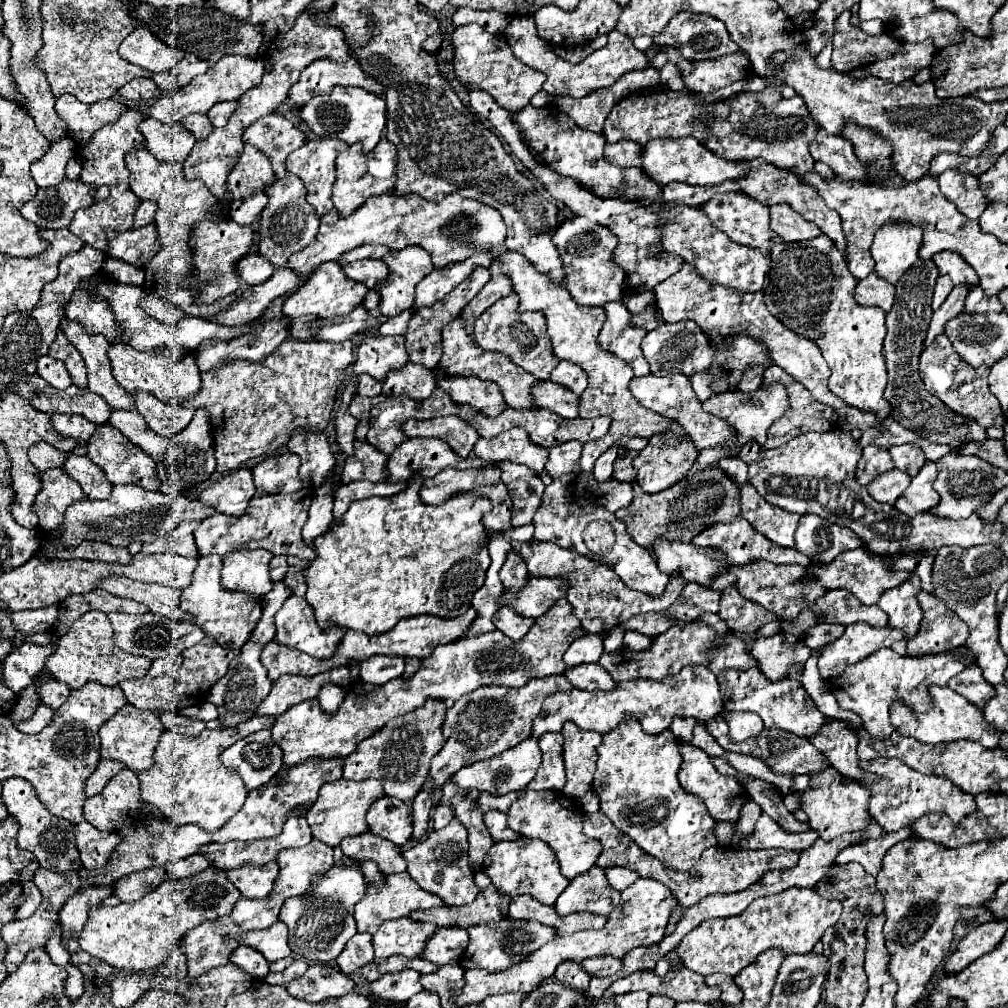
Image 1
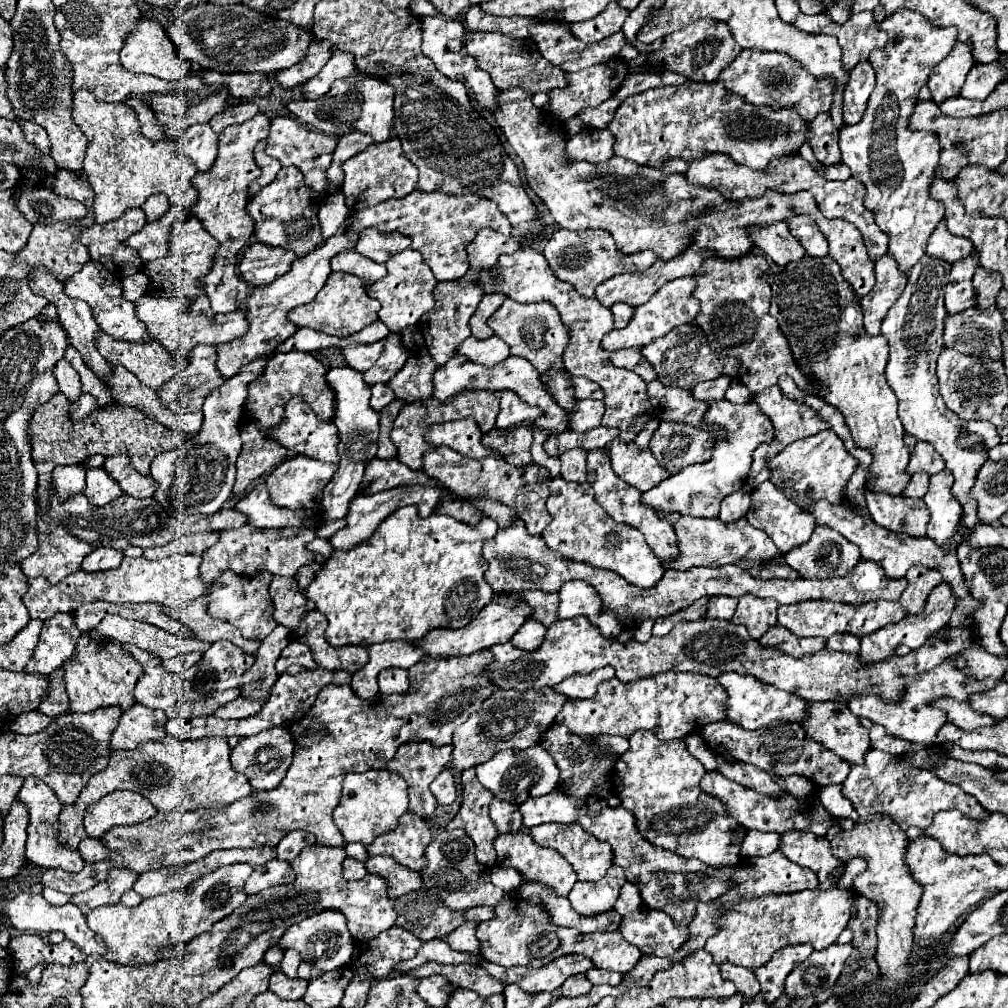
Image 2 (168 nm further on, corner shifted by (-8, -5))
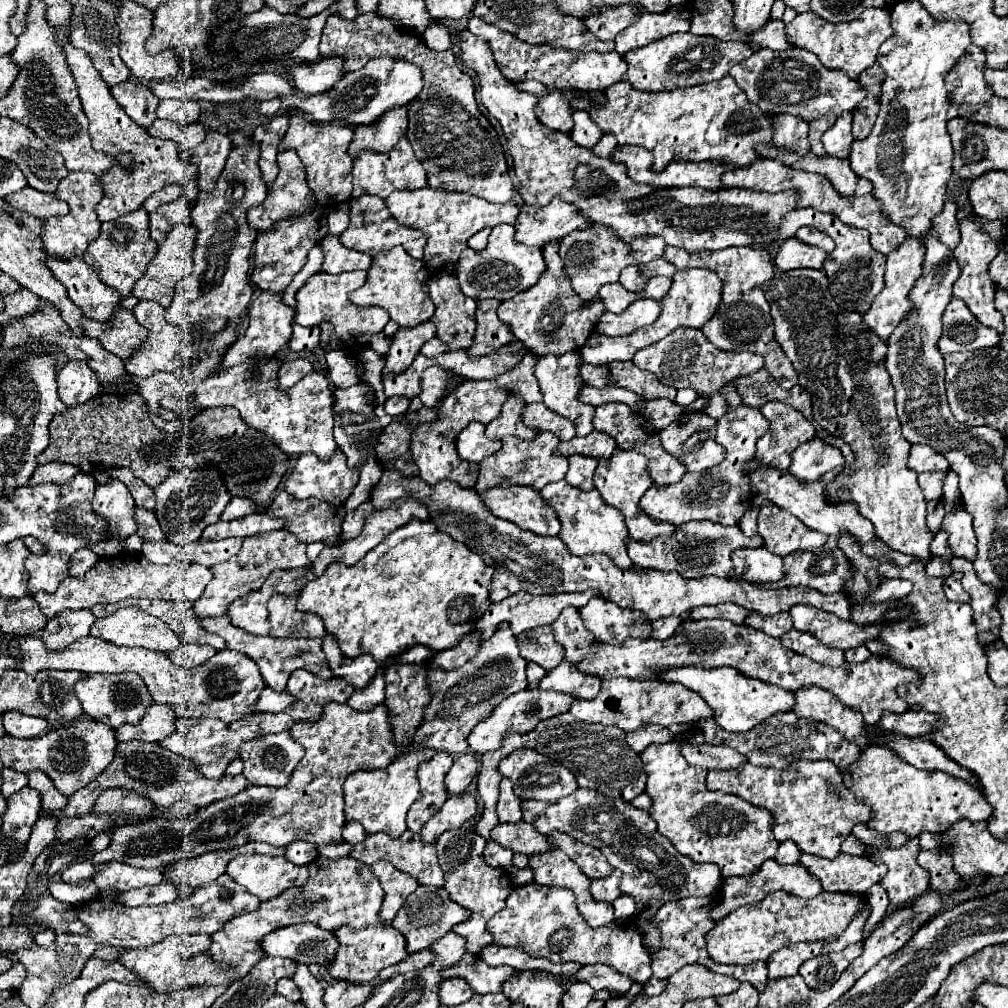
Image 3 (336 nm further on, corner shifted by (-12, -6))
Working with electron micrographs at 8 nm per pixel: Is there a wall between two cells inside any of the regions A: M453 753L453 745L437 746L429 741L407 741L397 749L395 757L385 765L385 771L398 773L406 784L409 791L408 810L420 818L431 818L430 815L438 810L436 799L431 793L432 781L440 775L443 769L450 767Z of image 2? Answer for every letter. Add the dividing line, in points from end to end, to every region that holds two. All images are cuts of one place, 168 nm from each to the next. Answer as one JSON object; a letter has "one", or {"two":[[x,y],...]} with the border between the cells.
{"A":"one"}

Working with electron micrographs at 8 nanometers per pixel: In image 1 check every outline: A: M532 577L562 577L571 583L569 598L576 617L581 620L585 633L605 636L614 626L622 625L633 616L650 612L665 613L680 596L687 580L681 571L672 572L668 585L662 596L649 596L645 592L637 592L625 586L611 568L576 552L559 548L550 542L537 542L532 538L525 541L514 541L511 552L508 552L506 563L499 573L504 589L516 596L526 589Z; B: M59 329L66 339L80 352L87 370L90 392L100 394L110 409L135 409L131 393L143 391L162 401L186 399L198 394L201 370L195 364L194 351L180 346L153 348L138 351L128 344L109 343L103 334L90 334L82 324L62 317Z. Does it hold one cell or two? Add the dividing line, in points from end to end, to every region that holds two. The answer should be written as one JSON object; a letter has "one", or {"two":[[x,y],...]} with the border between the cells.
{"A":{"two":[[511,551],[525,563],[529,575]]},"B":{"two":[[110,343],[106,352],[111,365],[111,374],[130,393]]}}

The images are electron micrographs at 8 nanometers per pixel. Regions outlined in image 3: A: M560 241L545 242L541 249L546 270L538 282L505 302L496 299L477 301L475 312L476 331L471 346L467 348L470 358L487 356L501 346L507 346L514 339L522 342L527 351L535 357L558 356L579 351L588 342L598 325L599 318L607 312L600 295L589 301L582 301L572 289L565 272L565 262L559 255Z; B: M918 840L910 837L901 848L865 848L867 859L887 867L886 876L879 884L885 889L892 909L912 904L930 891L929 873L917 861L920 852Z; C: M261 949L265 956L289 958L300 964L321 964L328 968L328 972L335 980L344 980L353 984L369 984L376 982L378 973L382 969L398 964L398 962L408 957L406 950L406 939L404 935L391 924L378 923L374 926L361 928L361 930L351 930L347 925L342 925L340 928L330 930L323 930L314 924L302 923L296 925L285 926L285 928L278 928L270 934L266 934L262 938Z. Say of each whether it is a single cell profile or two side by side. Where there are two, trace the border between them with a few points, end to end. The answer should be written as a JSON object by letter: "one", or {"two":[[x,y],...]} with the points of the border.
{"A":{"two":[[501,303],[496,309],[496,315],[510,329],[515,338]]},"B":"one","C":{"two":[[333,931],[337,940],[337,948],[331,960],[325,965]]}}

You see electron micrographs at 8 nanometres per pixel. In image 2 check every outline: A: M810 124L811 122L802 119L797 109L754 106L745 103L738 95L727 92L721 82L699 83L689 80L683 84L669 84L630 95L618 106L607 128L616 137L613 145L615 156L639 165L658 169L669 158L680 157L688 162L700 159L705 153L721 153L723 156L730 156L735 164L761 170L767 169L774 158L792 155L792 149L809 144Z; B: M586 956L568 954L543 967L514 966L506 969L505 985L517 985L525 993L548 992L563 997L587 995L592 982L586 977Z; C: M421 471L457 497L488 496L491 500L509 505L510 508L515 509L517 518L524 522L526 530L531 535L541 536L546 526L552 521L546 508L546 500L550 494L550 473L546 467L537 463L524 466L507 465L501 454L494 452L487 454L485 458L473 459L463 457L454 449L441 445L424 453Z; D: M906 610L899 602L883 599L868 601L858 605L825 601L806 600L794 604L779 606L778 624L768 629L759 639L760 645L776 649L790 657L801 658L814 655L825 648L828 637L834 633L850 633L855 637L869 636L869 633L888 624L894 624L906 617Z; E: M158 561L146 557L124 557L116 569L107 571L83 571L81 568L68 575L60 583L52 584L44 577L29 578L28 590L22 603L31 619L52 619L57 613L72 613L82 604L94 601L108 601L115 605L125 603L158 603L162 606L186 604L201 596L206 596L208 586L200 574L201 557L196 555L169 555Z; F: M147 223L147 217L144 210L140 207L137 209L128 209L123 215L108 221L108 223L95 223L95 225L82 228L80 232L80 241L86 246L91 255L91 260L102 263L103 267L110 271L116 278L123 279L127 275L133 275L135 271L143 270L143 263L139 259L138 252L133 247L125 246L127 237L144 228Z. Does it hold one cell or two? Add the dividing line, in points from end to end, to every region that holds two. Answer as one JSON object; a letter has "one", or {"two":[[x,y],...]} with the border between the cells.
{"A":"one","B":{"two":[[585,974],[577,973],[569,976],[558,987],[558,992]]},"C":"one","D":{"two":[[779,624],[798,636],[821,636],[826,639]]},"E":"one","F":"one"}

